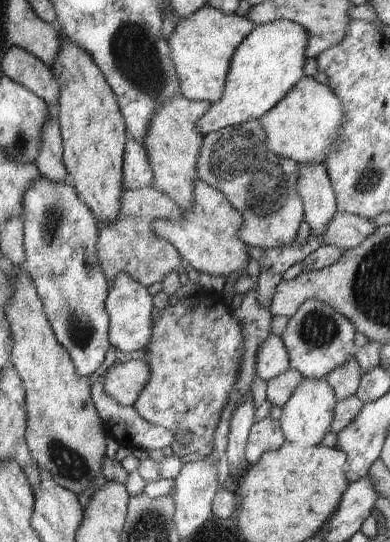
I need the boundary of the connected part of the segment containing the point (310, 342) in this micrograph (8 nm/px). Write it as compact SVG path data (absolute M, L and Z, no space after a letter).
M306 300L298 306L280 337L289 357L290 368L301 373L305 379L322 379L357 352L358 347L353 343L355 333L351 321L331 305L318 300Z

